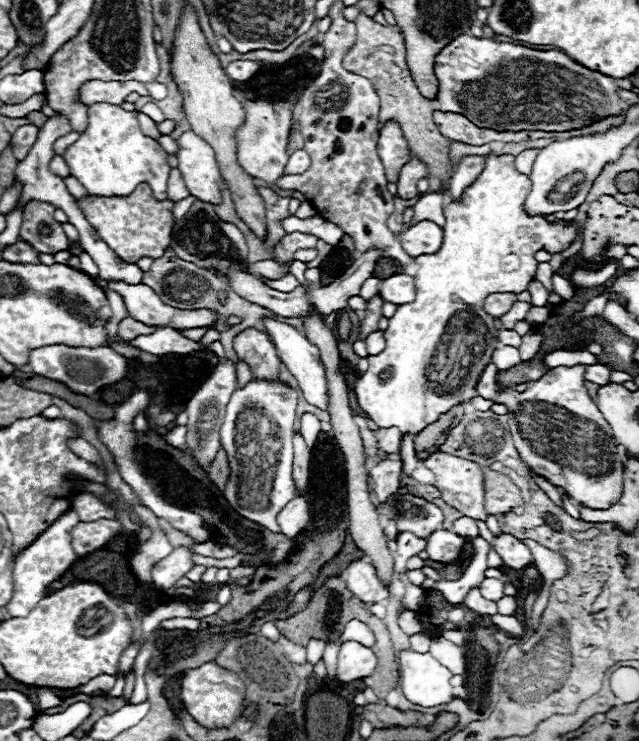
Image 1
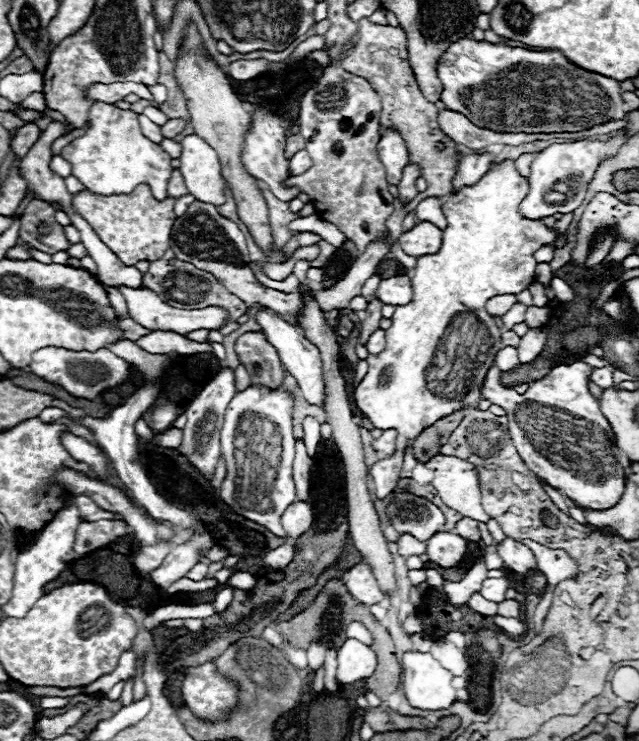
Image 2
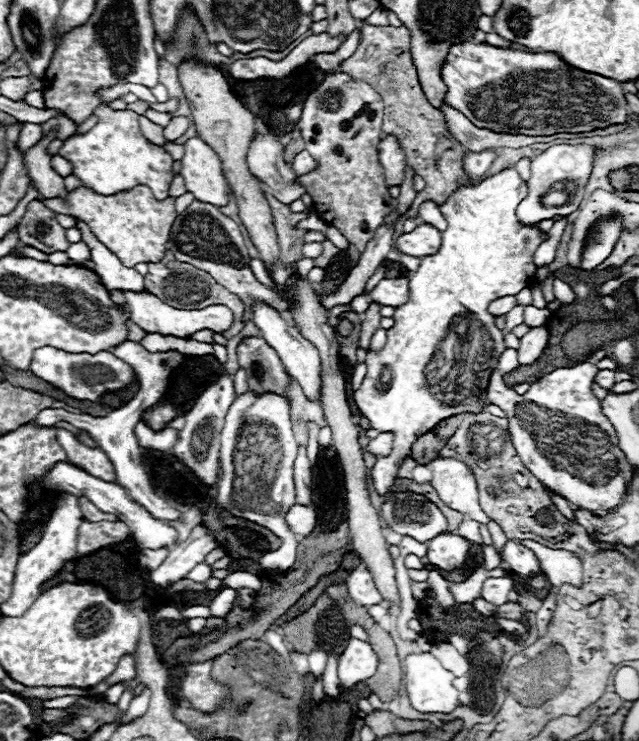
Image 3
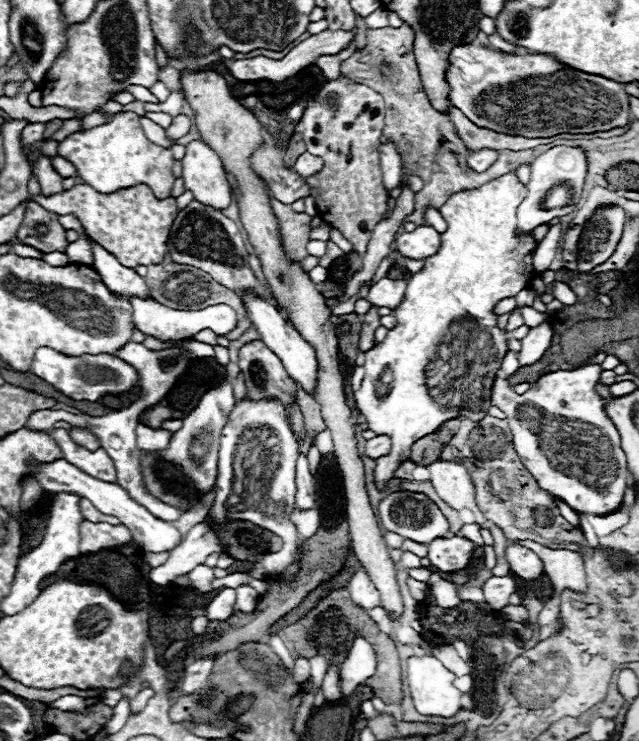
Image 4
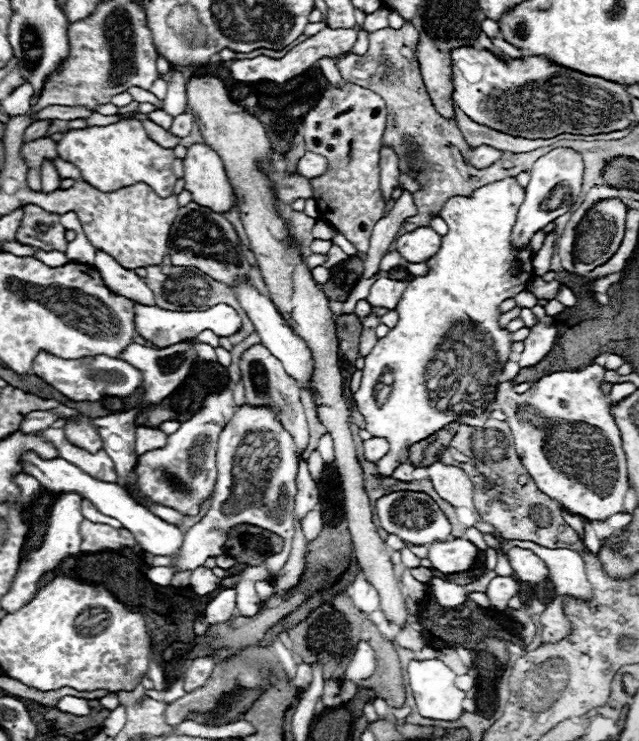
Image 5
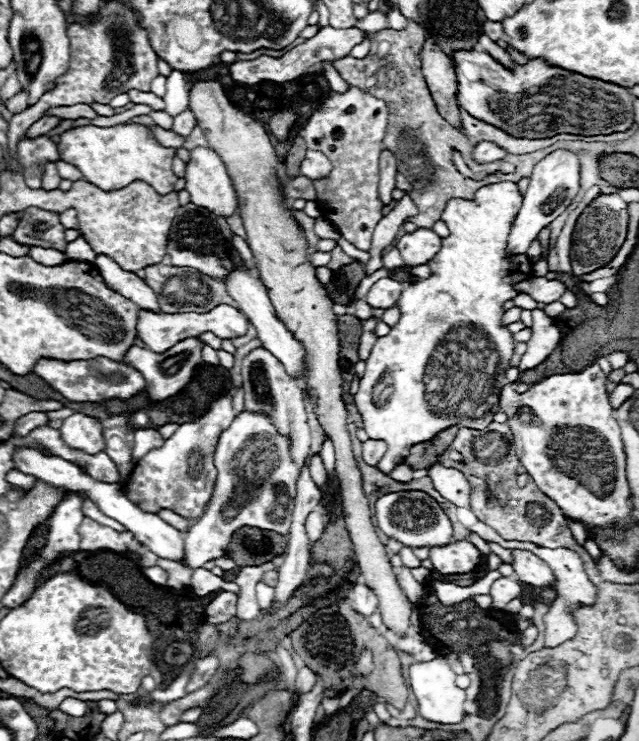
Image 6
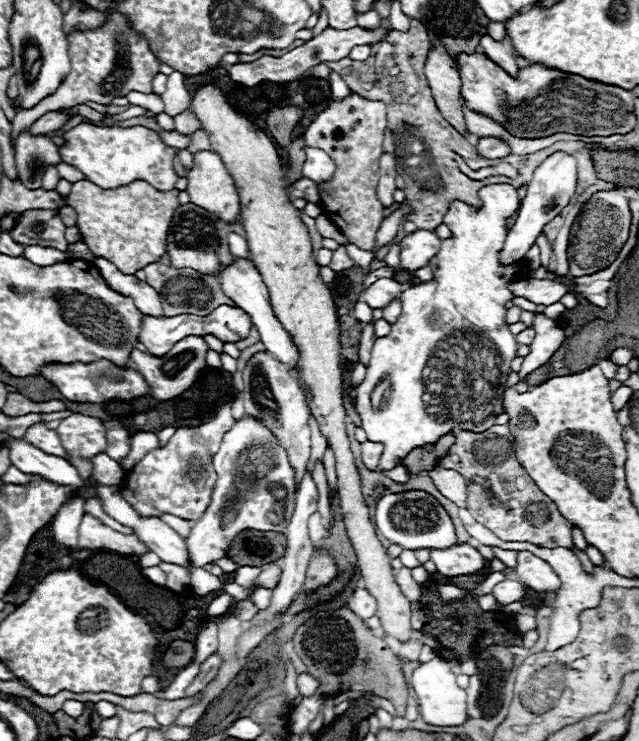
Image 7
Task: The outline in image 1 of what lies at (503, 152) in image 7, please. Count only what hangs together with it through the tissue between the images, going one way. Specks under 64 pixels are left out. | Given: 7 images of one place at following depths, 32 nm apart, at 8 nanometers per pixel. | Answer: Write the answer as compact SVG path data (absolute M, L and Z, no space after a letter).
M464 156L450 180L450 196L458 198L464 192L464 188L472 186L476 178L482 174L484 166L486 166L484 156Z

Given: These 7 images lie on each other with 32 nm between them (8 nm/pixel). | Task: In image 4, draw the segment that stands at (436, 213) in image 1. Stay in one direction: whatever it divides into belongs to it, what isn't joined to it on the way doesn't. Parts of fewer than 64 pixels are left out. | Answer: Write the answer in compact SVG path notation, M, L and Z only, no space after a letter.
M428 210L428 212L426 212L426 220L428 220L428 224L430 224L432 228L436 228L436 232L440 232L440 234L446 232L446 222L444 222L444 218L440 216L438 210Z

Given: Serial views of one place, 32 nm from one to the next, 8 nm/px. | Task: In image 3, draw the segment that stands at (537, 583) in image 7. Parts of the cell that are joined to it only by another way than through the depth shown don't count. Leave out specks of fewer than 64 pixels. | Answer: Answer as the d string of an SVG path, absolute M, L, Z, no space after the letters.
M514 540L506 542L506 546L502 550L502 558L508 564L508 568L512 572L516 572L518 576L532 578L532 576L540 574L540 562L538 562L536 554Z

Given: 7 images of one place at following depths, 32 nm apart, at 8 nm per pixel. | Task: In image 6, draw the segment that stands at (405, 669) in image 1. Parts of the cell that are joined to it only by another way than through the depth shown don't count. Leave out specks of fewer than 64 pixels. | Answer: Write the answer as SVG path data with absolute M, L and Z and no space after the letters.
M442 658L412 664L408 684L418 700L418 714L422 718L438 724L458 724L466 716L466 710L464 710L466 692L456 686L456 674L450 670L450 666Z

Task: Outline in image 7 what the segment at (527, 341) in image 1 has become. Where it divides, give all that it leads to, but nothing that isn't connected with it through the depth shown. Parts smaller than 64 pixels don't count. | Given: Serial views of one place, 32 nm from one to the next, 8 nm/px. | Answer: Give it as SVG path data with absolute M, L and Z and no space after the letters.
M544 314L534 318L534 326L536 330L536 338L530 344L530 354L524 358L524 364L519 371L519 382L514 386L515 390L519 393L528 391L529 386L525 379L530 372L534 372L536 368L544 366L546 362L550 362L550 358L554 356L554 352L564 344L566 334L562 328L556 326L556 322L548 320Z

